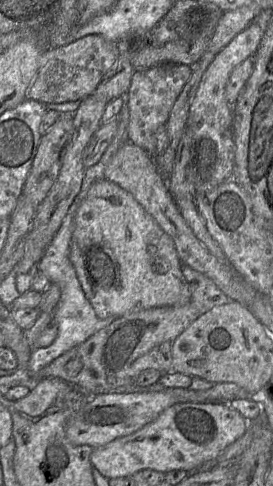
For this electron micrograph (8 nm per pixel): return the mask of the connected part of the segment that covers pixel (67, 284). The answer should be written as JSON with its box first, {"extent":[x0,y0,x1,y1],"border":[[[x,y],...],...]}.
{"extent":[16,200,118,390],"border":[[[74,200],[39,264],[39,270],[43,271],[48,276],[51,283],[55,283],[59,286],[61,295],[59,303],[53,313],[53,322],[58,328],[58,334],[54,342],[47,347],[34,348],[27,366],[21,367],[21,377],[16,380],[16,382],[20,382],[20,385],[27,386],[31,390],[42,379],[42,377],[36,377],[34,372],[39,372],[53,360],[81,344],[118,318],[108,317],[100,319],[97,317],[93,306],[85,296],[76,270],[69,259],[70,242],[78,207],[79,206],[76,205]]]}

